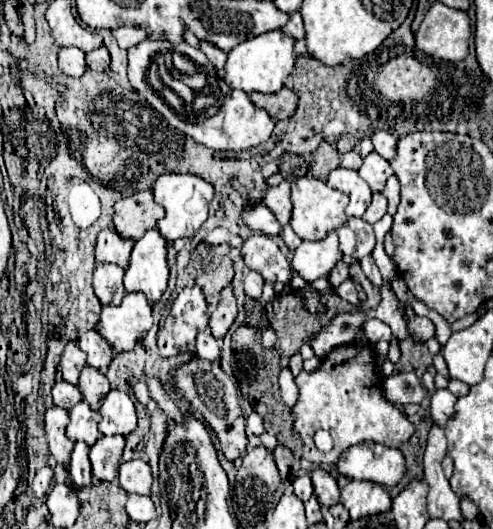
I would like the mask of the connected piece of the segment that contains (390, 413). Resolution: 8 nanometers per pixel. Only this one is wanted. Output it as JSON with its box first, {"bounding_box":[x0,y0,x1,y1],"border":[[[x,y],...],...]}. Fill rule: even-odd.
{"bounding_box":[292,343,414,467],"border":[[[348,343],[332,349],[314,371],[300,371],[294,377],[298,385],[298,401],[292,407],[294,415],[294,431],[302,439],[302,457],[322,465],[332,467],[340,461],[340,453],[350,449],[352,445],[360,445],[364,441],[376,441],[388,447],[400,447],[410,441],[414,435],[414,425],[402,415],[402,411],[384,397],[382,391],[382,373],[376,363],[376,353],[372,345],[356,345]],[[318,429],[330,431],[334,439],[332,451],[324,453],[314,447],[314,433]]]}

